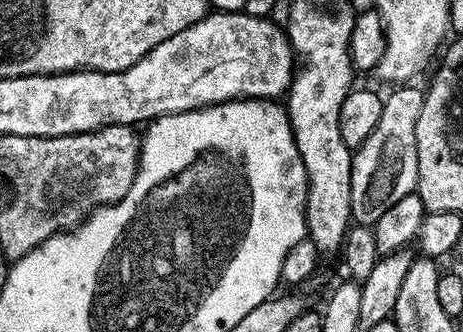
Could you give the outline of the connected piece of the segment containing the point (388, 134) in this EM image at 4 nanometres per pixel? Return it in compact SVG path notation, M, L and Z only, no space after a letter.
M398 86L394 93L382 101L380 122L376 130L364 138L364 142L352 156L352 210L353 223L373 226L400 198L411 195L418 187L420 171L420 145L418 119L422 109L423 89L414 86Z

